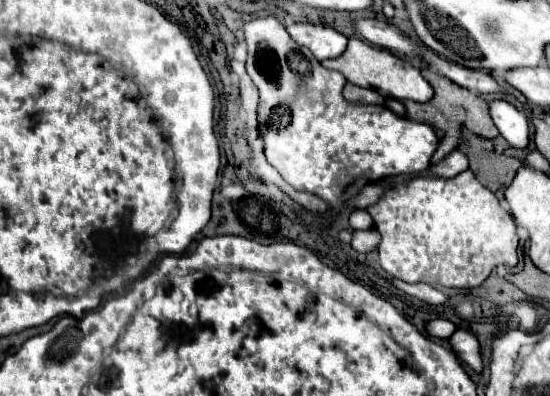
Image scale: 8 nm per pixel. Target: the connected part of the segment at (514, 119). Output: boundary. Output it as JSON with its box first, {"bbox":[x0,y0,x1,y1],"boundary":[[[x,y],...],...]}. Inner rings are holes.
{"bbox":[489,100,529,148],"boundary":[[[495,100],[489,104],[489,114],[499,134],[513,148],[525,148],[529,144],[529,118],[519,112],[513,104],[505,100]]]}

